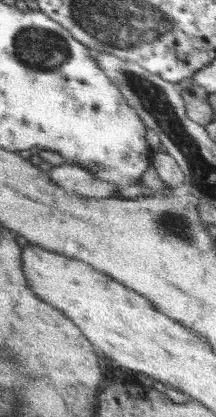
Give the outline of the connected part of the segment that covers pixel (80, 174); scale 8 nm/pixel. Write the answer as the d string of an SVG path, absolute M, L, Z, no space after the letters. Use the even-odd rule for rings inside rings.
M67 162L60 166L53 166L49 173L54 184L84 197L114 198L118 197L122 188L118 184L100 180L94 172L88 172L78 164Z

